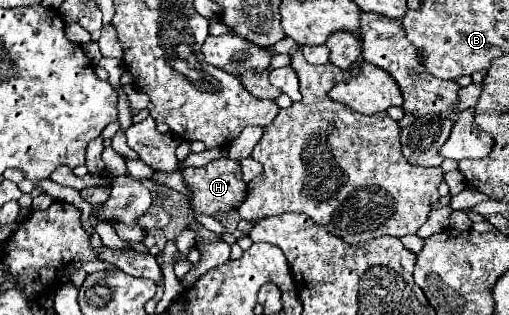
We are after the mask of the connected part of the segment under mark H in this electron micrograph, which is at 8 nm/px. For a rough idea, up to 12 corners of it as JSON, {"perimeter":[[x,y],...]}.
{"perimeter":[[233,159],[187,167],[193,213],[219,215],[247,197]]}

